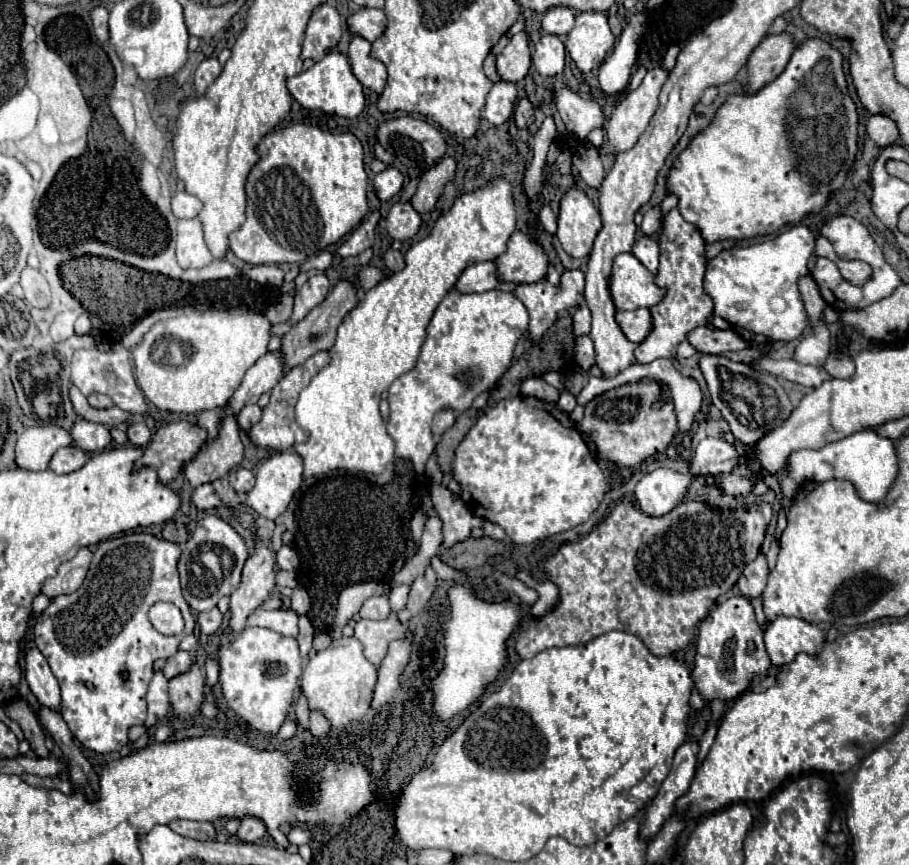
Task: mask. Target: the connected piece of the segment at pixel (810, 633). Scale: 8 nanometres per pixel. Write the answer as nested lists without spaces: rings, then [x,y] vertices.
[[[781,616],[781,618],[773,620],[765,630],[765,648],[767,648],[767,654],[769,654],[771,664],[775,668],[793,662],[795,656],[801,654],[801,652],[805,652],[809,656],[819,656],[823,646],[825,646],[823,630],[819,626],[815,626],[815,624],[809,624],[809,622],[801,620],[801,618],[785,618],[785,616]]]

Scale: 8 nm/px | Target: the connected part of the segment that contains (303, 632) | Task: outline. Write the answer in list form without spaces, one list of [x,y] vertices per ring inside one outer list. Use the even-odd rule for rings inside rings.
[[[299,616],[299,636],[297,636],[297,642],[299,642],[299,648],[301,648],[301,656],[307,658],[309,652],[311,652],[311,642],[313,642],[313,624],[309,622],[307,616]]]

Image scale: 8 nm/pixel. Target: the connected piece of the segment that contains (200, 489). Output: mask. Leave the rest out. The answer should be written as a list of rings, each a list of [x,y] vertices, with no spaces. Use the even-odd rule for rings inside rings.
[[[211,484],[197,486],[197,488],[193,490],[193,502],[195,502],[195,506],[197,506],[199,510],[211,510],[211,508],[219,508],[219,506],[223,504]]]

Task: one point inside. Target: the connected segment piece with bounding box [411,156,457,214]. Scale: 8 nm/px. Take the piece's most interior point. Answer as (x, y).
(432, 183)

